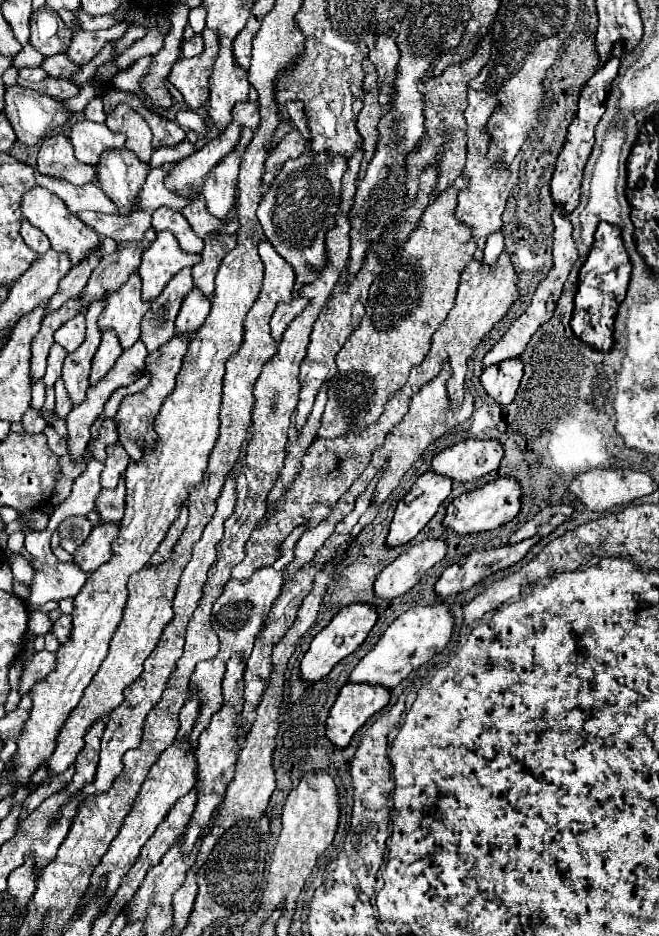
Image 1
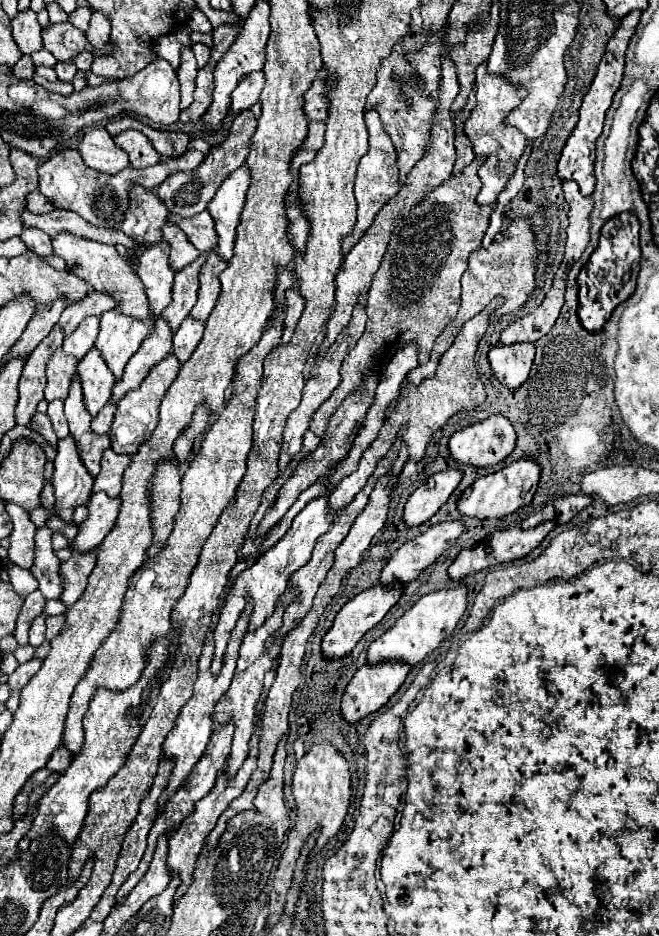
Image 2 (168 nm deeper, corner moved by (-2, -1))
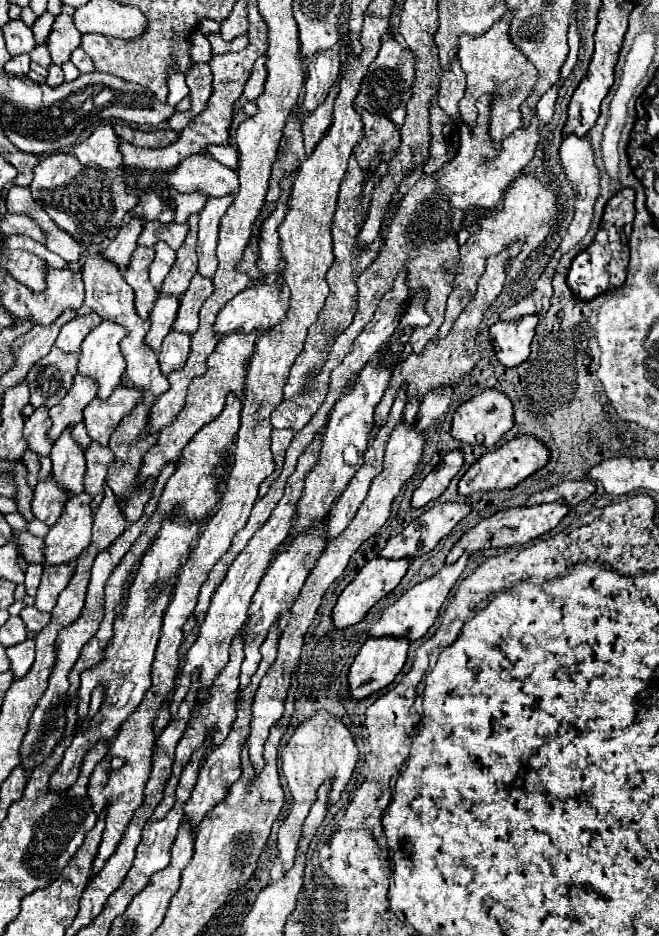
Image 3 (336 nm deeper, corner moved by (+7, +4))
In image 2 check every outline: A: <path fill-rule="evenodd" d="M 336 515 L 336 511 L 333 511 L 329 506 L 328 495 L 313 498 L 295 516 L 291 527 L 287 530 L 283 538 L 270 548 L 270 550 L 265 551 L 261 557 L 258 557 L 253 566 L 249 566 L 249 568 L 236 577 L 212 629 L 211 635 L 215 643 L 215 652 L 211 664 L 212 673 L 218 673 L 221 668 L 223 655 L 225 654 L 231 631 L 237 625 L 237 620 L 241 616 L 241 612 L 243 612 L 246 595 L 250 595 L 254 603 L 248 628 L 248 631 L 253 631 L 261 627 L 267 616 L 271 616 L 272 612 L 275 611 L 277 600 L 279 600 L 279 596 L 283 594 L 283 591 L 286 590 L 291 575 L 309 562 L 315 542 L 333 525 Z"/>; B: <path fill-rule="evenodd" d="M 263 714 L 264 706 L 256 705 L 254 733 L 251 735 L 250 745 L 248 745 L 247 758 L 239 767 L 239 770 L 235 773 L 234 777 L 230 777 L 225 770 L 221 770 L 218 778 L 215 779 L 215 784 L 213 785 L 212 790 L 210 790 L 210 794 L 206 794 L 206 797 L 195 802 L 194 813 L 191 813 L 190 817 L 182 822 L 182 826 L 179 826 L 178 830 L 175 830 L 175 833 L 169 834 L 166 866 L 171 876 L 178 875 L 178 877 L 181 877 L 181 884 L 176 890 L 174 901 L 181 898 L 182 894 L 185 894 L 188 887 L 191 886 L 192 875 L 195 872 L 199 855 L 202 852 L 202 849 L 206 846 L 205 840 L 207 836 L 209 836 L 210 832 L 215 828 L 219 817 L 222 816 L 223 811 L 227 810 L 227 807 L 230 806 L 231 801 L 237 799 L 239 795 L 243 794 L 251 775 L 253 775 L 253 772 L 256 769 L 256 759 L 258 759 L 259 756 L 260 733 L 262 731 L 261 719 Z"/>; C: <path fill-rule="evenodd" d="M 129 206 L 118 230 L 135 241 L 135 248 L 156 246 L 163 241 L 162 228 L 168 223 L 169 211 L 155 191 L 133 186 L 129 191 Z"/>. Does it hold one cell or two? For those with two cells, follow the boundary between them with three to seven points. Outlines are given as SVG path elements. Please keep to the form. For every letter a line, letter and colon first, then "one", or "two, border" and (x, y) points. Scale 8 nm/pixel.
A: one
B: one
C: one

